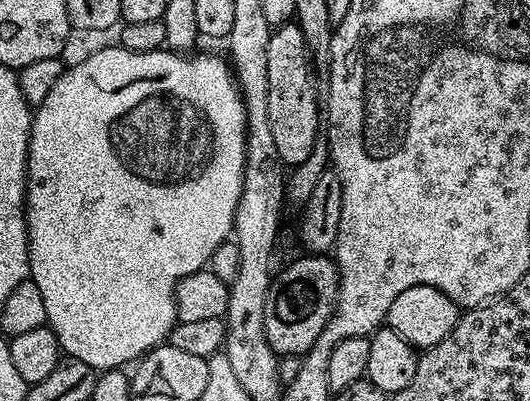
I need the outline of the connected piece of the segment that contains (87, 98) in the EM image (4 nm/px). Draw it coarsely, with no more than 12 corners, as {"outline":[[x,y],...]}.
{"outline":[[113,45],[35,108],[28,273],[65,356],[172,332],[229,242],[229,60]]}

